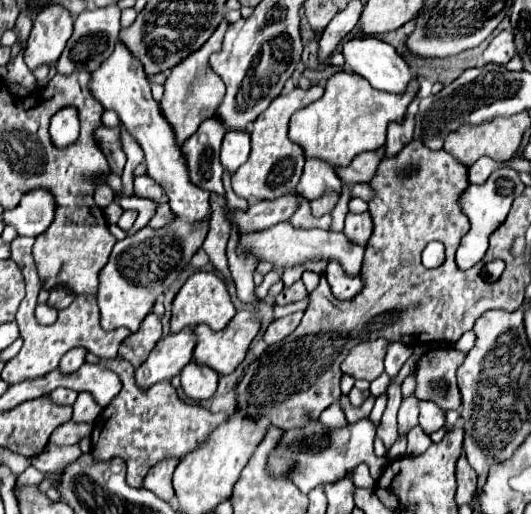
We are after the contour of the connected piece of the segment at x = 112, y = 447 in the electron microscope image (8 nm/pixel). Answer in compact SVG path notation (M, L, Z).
M106 359L104 367L118 373L122 391L94 421L92 455L97 461L108 461L114 457L124 459L126 483L134 489L142 487L142 479L154 463L166 457L182 459L194 447L204 443L210 431L214 431L222 421L228 419L224 413L210 413L200 405L188 405L180 401L176 389L170 385L168 379L152 385L146 391L140 389L134 381L134 367L124 359Z

